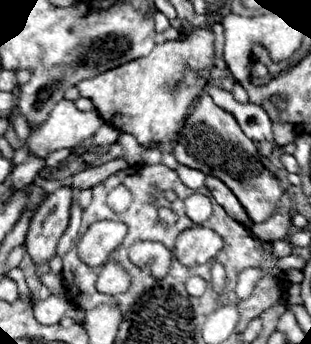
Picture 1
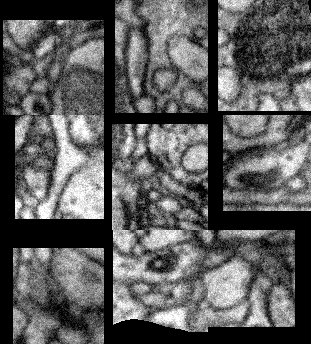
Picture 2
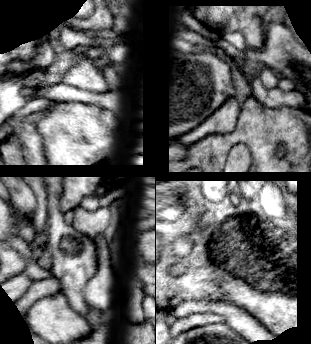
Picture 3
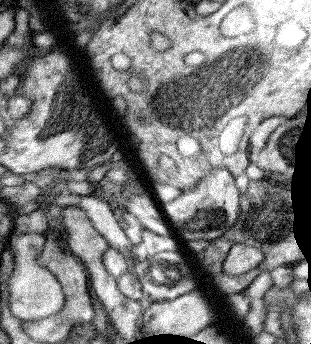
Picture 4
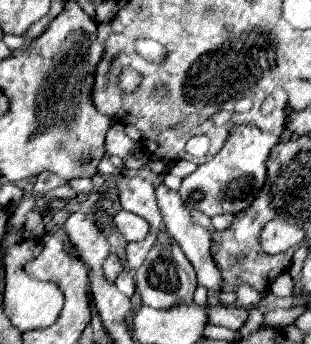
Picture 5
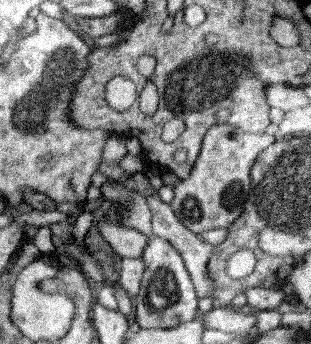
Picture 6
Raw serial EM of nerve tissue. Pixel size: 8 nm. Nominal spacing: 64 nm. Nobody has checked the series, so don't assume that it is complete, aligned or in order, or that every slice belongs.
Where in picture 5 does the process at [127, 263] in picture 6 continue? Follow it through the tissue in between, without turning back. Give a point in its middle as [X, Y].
[136, 252]

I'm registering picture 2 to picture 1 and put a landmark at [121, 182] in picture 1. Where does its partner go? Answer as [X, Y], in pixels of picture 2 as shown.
[183, 168]

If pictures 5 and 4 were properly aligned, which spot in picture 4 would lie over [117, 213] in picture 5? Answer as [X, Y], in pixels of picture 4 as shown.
[112, 208]

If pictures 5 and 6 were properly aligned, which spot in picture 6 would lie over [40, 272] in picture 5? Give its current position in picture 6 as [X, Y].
[50, 287]

